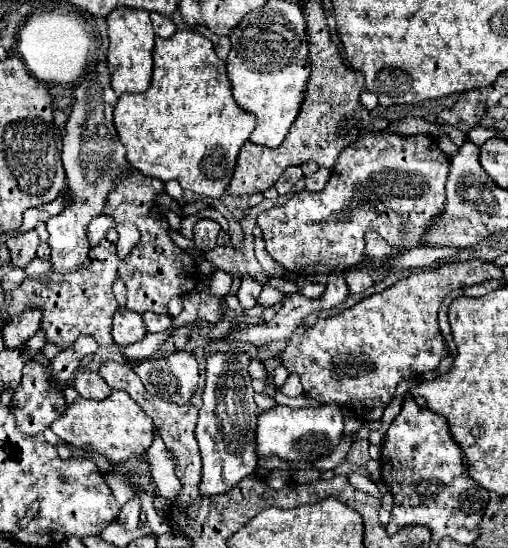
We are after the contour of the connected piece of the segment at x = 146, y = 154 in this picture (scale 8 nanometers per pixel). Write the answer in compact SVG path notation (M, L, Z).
M177 30L171 38L155 36L153 60L151 86L141 94L121 94L113 110L115 130L127 150L125 158L143 176L163 182L177 180L183 190L221 198L231 182L239 150L255 130L255 116L235 106L231 86L227 84L225 62L215 54L213 44L205 36L193 30Z

